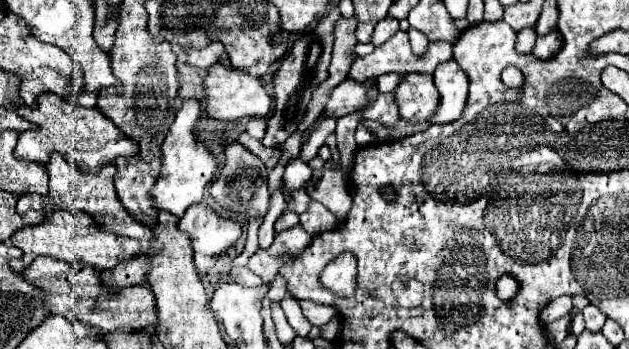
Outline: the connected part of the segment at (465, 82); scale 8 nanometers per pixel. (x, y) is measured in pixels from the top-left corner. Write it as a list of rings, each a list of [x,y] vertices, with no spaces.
[[[455,59],[439,63],[435,73],[435,87],[441,93],[441,103],[437,115],[433,115],[431,123],[449,123],[463,115],[469,97],[469,79],[463,69],[457,67]]]

